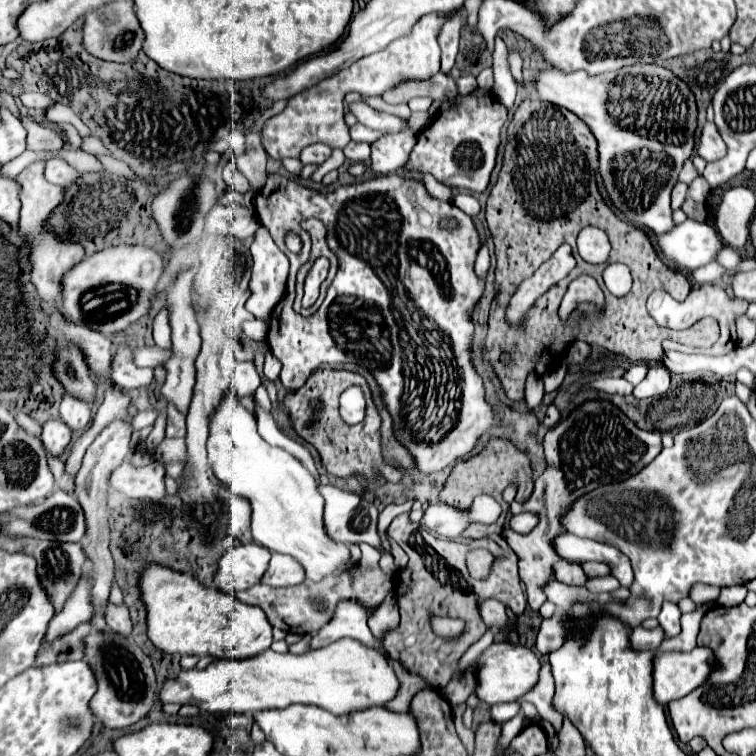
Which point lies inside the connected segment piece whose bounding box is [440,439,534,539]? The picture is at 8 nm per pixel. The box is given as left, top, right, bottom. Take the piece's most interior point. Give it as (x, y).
(500, 465)

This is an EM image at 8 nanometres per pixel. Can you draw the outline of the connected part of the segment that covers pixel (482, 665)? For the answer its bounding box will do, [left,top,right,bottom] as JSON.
[476,643,542,705]

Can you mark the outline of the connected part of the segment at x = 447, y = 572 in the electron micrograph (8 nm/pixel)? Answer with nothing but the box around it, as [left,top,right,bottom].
[382,513,526,689]

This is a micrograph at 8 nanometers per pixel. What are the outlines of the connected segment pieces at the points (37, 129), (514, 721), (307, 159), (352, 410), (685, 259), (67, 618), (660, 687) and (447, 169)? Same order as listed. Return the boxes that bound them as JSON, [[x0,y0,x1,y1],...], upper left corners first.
[[22,115,64,151],[500,714,526,747],[300,145,332,165],[339,387,364,423],[658,219,724,271],[46,577,94,641],[654,647,718,705],[408,93,508,193]]

